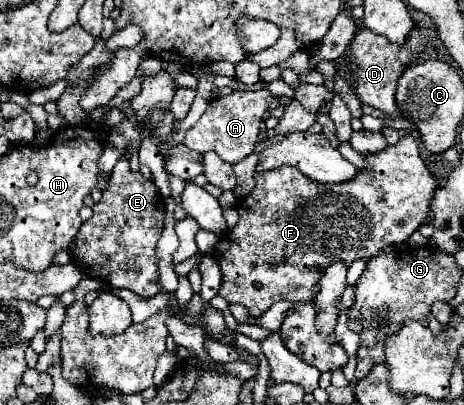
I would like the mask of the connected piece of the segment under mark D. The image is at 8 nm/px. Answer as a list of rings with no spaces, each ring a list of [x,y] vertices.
[[[412,29],[408,41],[398,47],[398,45],[392,45],[386,37],[378,37],[374,35],[372,31],[358,31],[356,39],[352,41],[350,45],[350,63],[352,63],[352,73],[346,77],[350,87],[354,89],[356,97],[366,103],[366,105],[372,105],[384,113],[388,113],[390,119],[396,119],[400,117],[400,111],[396,107],[396,101],[394,101],[394,93],[396,93],[396,81],[400,79],[404,67],[414,59],[414,55],[420,53],[420,47],[426,43],[424,39],[424,29]]]

